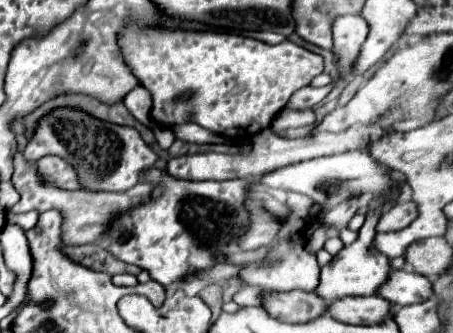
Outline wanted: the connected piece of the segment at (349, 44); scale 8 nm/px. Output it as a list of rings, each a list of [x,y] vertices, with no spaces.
[[[339,16],[333,22],[333,54],[339,56],[337,68],[339,74],[353,66],[355,56],[359,54],[361,44],[367,38],[367,22],[361,16]]]

